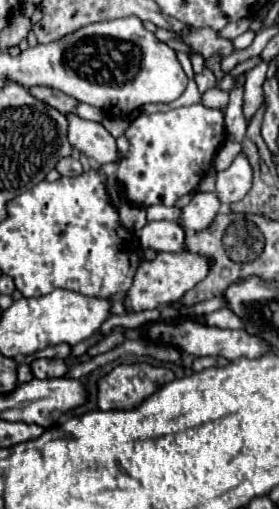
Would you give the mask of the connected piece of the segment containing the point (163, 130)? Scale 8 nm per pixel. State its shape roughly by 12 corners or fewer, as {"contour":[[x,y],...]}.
{"contour":[[225,112],[141,114],[115,174],[125,200],[173,206],[211,168]]}

